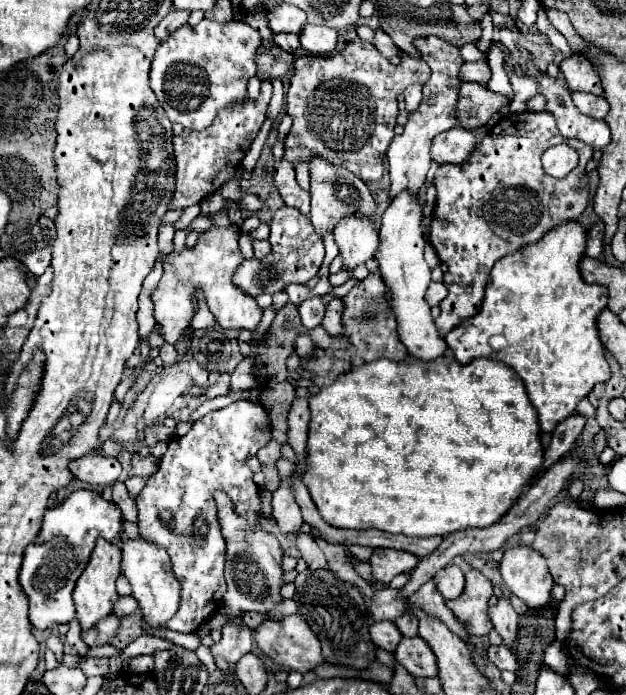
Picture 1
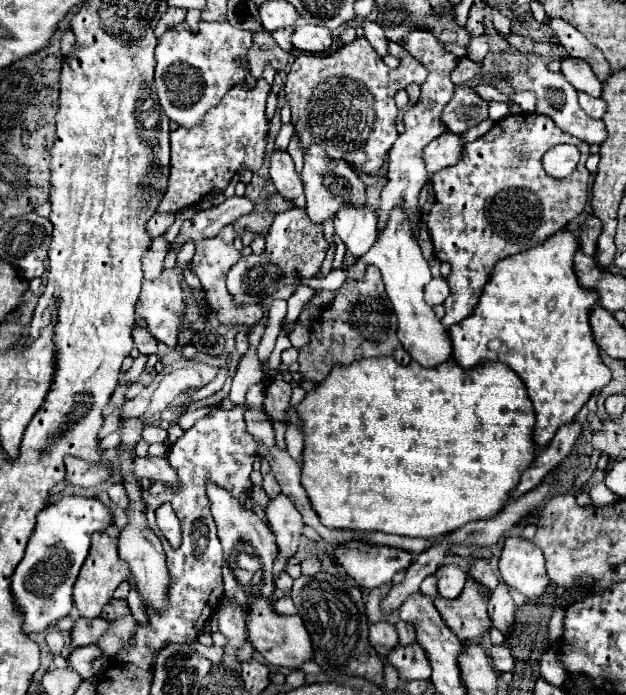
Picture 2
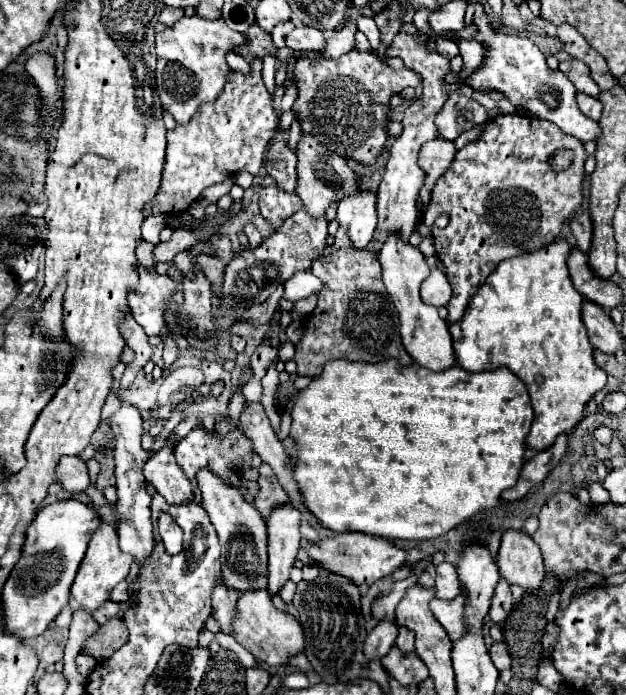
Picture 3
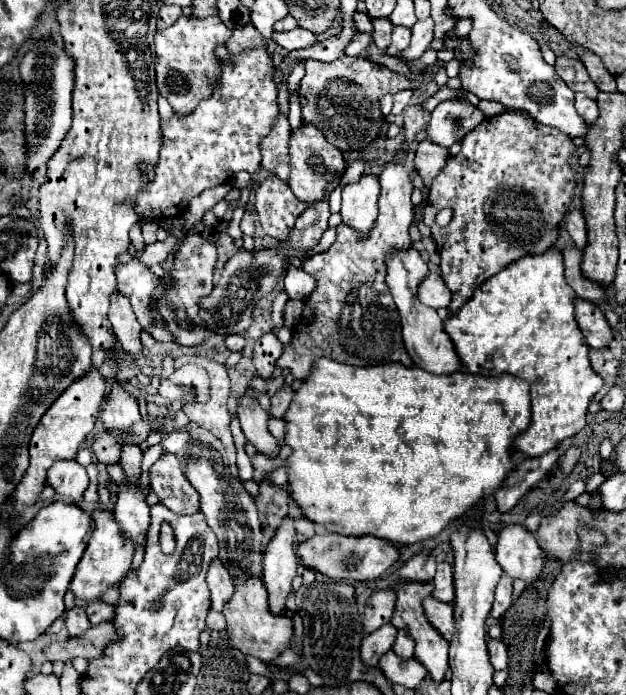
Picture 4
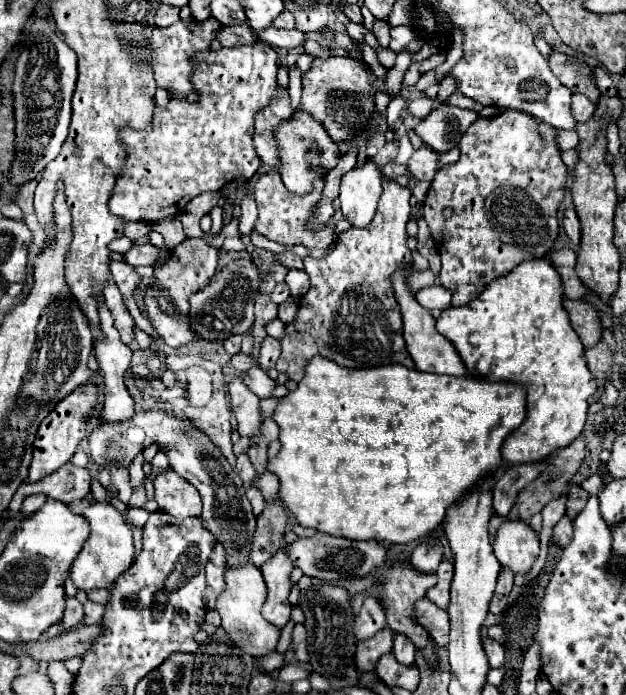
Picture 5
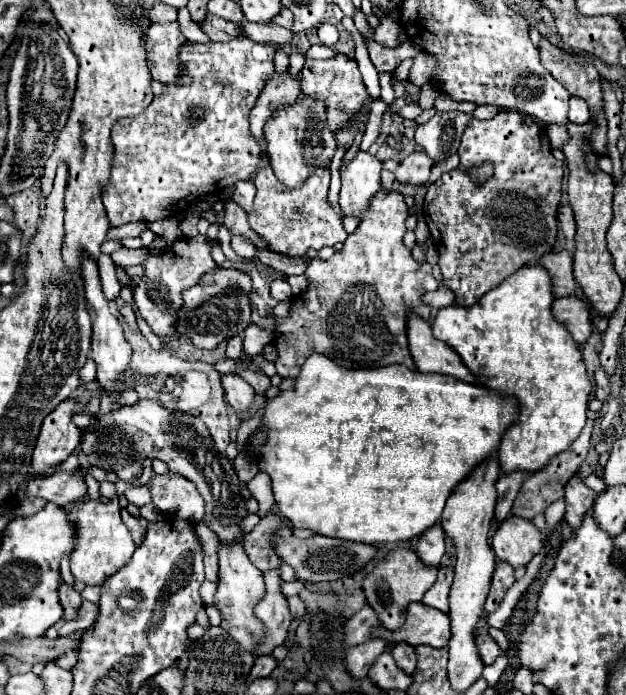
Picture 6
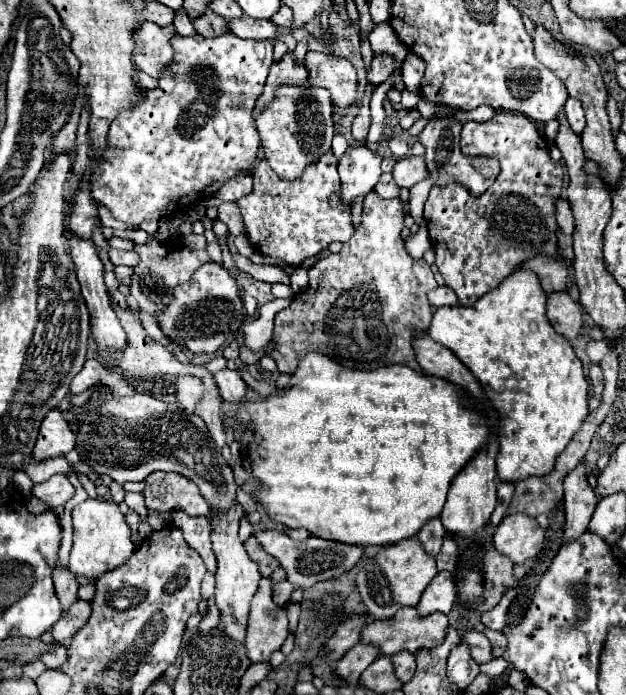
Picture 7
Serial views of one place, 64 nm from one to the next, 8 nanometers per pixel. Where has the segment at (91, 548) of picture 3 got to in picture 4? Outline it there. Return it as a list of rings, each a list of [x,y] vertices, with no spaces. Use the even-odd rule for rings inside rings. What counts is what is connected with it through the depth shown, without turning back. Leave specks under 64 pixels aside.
[[[98,508],[92,512],[94,520],[94,532],[88,540],[88,546],[84,550],[84,556],[80,558],[80,564],[76,566],[76,576],[72,578],[70,588],[78,598],[84,598],[86,602],[98,600],[100,594],[104,594],[110,586],[120,584],[120,580],[130,572],[132,564],[132,544],[124,544],[124,536],[120,536],[120,524],[116,524],[112,510]]]

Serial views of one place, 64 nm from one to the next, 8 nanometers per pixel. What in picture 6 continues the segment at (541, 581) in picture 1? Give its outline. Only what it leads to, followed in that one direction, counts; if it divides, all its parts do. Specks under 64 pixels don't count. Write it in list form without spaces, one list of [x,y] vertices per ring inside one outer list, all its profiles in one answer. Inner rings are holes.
[[[508,516],[492,538],[492,550],[500,560],[518,568],[526,566],[540,552],[542,538],[544,532],[538,530],[532,520]]]

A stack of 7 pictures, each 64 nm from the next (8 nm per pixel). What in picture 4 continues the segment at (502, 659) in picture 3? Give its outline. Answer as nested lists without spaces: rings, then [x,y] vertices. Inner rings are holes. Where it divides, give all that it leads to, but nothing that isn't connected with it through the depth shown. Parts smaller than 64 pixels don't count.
[[[488,640],[488,654],[490,654],[490,662],[494,666],[494,670],[506,670],[508,668],[508,654],[506,654],[506,646],[500,640]]]

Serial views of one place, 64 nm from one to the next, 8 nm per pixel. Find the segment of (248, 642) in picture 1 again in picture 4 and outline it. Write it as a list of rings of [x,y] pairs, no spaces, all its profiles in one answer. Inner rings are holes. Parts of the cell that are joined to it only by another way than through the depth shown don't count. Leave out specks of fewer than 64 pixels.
[[[216,556],[216,560],[212,560],[212,564],[208,568],[206,582],[208,582],[210,594],[212,594],[212,610],[222,612],[224,604],[232,596],[232,576],[220,556]]]

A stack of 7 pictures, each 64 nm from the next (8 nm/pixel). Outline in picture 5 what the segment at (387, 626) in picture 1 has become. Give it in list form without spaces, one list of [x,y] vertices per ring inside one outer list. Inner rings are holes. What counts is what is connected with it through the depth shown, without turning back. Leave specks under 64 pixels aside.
[[[382,628],[376,636],[358,642],[356,668],[360,668],[360,672],[372,672],[378,658],[392,650],[392,640],[394,640],[394,632],[390,632],[390,628]]]

